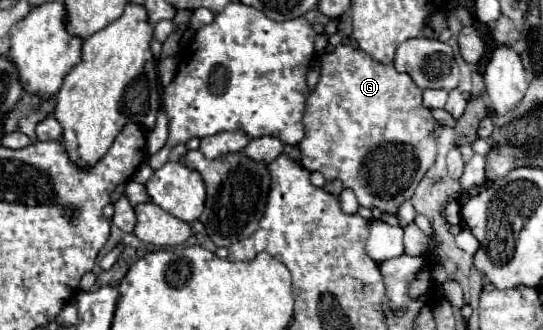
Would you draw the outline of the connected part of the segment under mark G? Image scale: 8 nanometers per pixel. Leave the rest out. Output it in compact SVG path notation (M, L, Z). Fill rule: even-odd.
M347 43L333 47L321 57L321 77L307 97L303 115L305 137L301 139L301 163L309 171L319 171L327 181L339 179L343 187L353 189L359 205L377 207L379 211L397 213L399 205L415 193L421 177L435 163L435 119L421 103L421 89L407 73L399 73L393 63L379 63L363 49Z

